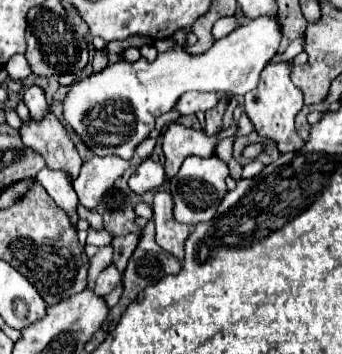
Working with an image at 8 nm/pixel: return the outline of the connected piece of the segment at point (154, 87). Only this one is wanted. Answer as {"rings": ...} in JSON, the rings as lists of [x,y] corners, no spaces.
{"rings":[[[261,16],[235,28],[203,54],[189,54],[175,42],[171,50],[161,52],[153,62],[145,58],[137,62],[111,62],[99,74],[81,78],[71,86],[71,92],[63,100],[65,120],[93,154],[133,158],[135,146],[149,138],[155,120],[169,112],[181,94],[197,90],[225,92],[243,98],[247,92],[255,90],[255,86],[259,86],[259,74],[277,54],[279,42],[281,32],[277,20]]]}

